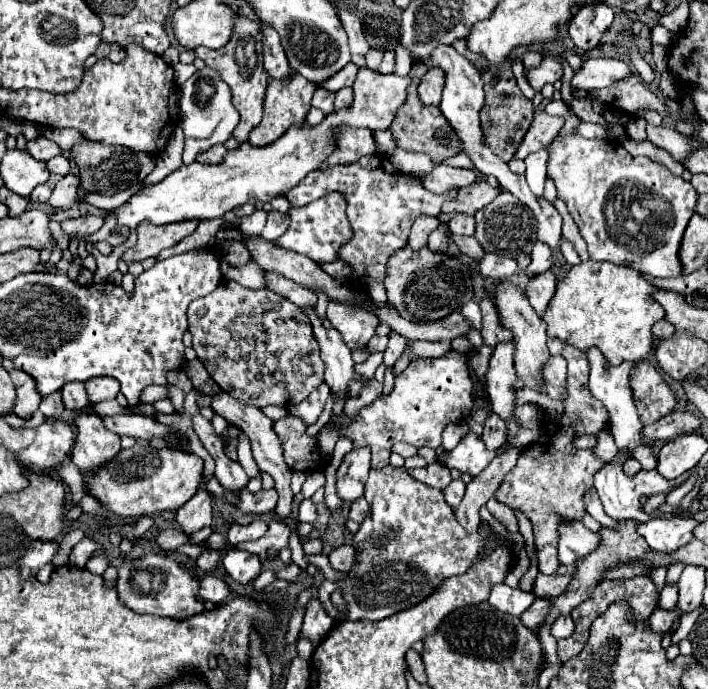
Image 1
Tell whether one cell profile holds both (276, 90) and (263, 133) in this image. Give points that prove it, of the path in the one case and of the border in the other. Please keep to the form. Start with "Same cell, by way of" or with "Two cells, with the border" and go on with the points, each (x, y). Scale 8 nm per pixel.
Same cell, by way of (269, 107)

